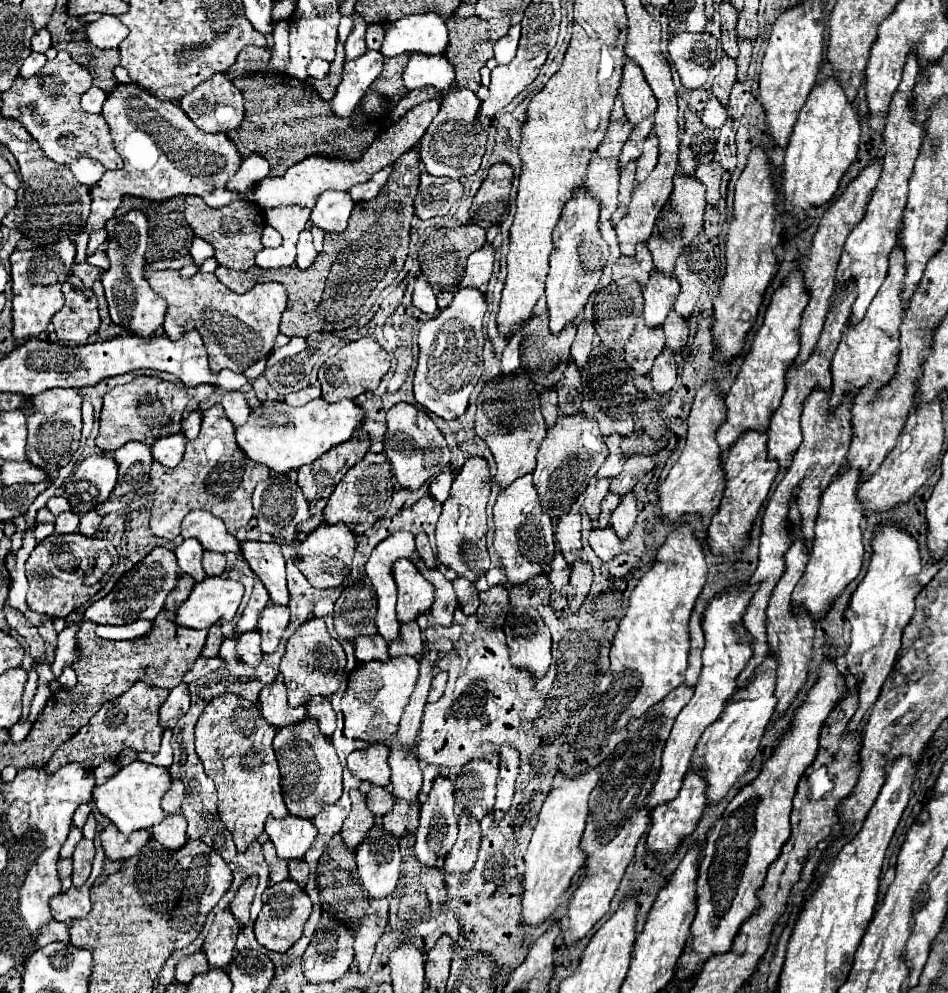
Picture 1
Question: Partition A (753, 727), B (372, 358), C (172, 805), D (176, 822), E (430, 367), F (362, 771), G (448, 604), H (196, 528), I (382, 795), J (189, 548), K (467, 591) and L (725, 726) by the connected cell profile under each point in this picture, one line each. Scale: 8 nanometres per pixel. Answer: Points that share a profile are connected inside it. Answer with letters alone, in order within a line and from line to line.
A L
B
C
D
E
F
G
H
I
J
K

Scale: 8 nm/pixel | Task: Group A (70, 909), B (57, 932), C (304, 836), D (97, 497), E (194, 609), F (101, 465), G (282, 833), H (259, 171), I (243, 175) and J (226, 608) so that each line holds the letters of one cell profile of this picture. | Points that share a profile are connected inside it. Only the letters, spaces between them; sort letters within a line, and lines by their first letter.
A
B
C G
D F
E J
H I

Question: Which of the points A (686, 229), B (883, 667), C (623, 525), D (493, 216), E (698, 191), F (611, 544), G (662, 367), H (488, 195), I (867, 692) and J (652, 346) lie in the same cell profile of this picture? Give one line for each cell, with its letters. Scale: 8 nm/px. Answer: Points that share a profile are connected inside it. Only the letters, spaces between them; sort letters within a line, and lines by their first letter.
A E
B I
C
D H
F
G
J

